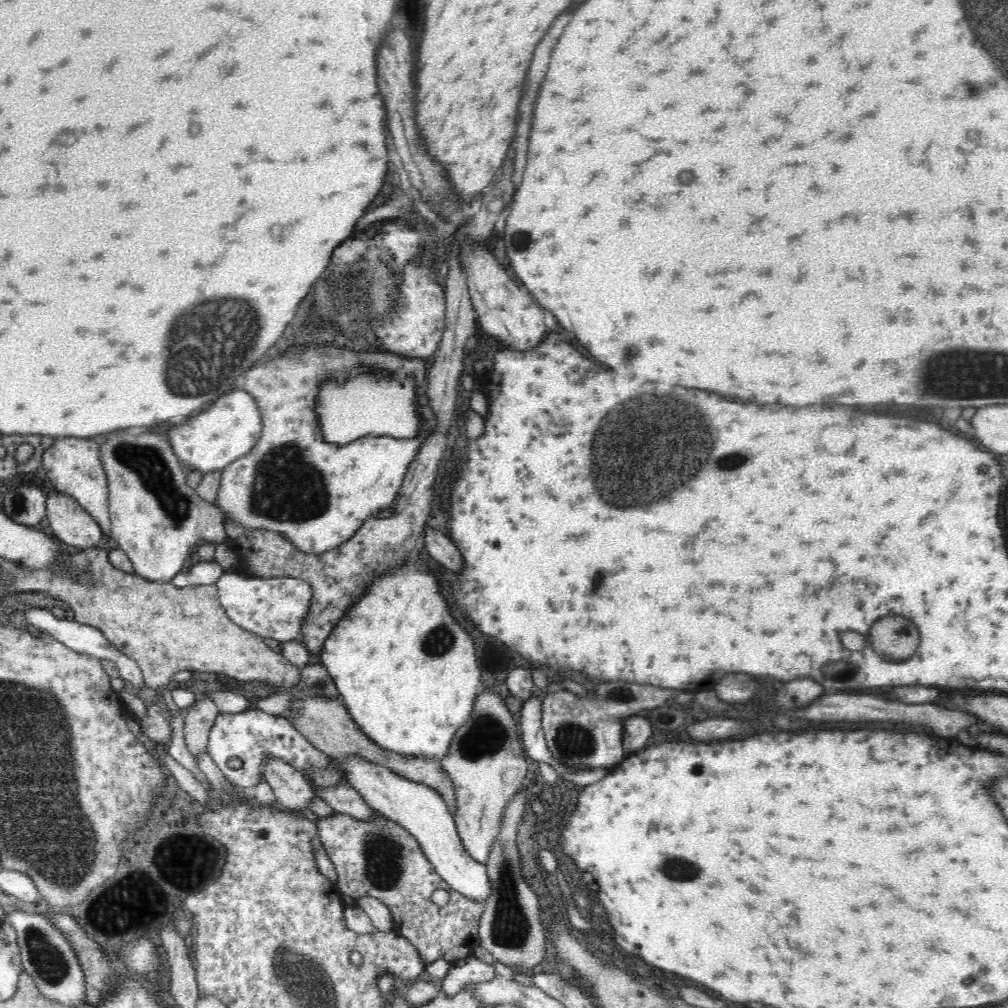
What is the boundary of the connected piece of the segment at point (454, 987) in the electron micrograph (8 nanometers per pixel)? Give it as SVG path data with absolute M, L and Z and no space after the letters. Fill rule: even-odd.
M474 956L458 959L450 964L442 982L442 990L446 995L458 994L466 984L490 982L498 971L498 966L490 965Z

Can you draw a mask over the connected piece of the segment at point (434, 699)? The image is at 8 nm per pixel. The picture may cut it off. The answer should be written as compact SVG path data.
M424 549L422 551L417 559L413 561L410 559L406 560L405 565L398 565L390 569L386 576L380 576L380 578L376 578L371 583L367 591L364 591L363 595L352 603L352 606L338 621L334 630L328 635L317 661L326 667L326 670L330 673L330 678L334 679L334 684L340 691L339 698L343 705L346 706L346 710L350 713L352 719L356 721L356 725L372 741L380 745L380 747L398 754L412 757L422 757L428 754L436 758L436 760L440 760L449 751L449 746L456 730L466 722L472 712L476 695L480 692L480 686L478 686L480 684L480 670L478 670L478 663L476 662L474 640L472 640L464 627L458 623L459 619L456 619L450 613L450 605L441 595L442 578L438 578L438 574L434 574L434 570L430 569L430 555Z

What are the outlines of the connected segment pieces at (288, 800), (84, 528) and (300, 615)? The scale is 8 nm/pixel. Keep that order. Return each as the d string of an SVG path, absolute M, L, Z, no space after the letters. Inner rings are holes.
M268 755L263 760L263 778L268 782L276 798L276 806L293 814L308 814L308 805L316 797L310 781L304 778L304 774L296 770L290 763Z
M52 491L46 497L49 526L62 542L88 549L103 544L103 532L98 523L71 496Z
M224 572L215 583L219 590L219 601L226 609L230 620L238 626L262 638L278 642L298 640L302 634L302 622L310 612L312 587L302 580L290 577L252 577Z

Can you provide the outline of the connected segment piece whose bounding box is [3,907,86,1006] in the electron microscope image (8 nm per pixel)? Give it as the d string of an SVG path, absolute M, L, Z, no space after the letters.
M13 907L6 910L3 922L10 924L16 931L16 940L20 947L23 970L32 977L36 988L48 1000L59 1002L64 1006L80 1006L80 1004L86 1003L85 976L82 967L78 962L74 949L62 934L62 931L50 921L50 914L27 914Z

